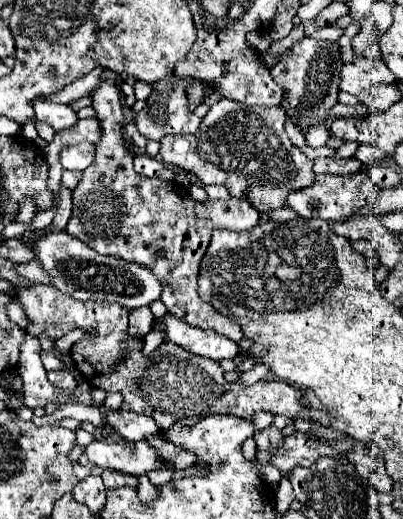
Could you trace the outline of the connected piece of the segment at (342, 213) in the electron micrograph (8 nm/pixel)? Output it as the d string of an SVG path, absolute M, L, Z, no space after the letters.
M357 171L351 175L317 175L315 183L303 191L291 191L287 195L287 207L293 209L303 219L325 219L325 221L345 221L357 209L371 205L377 199L379 187L367 175L367 171Z

